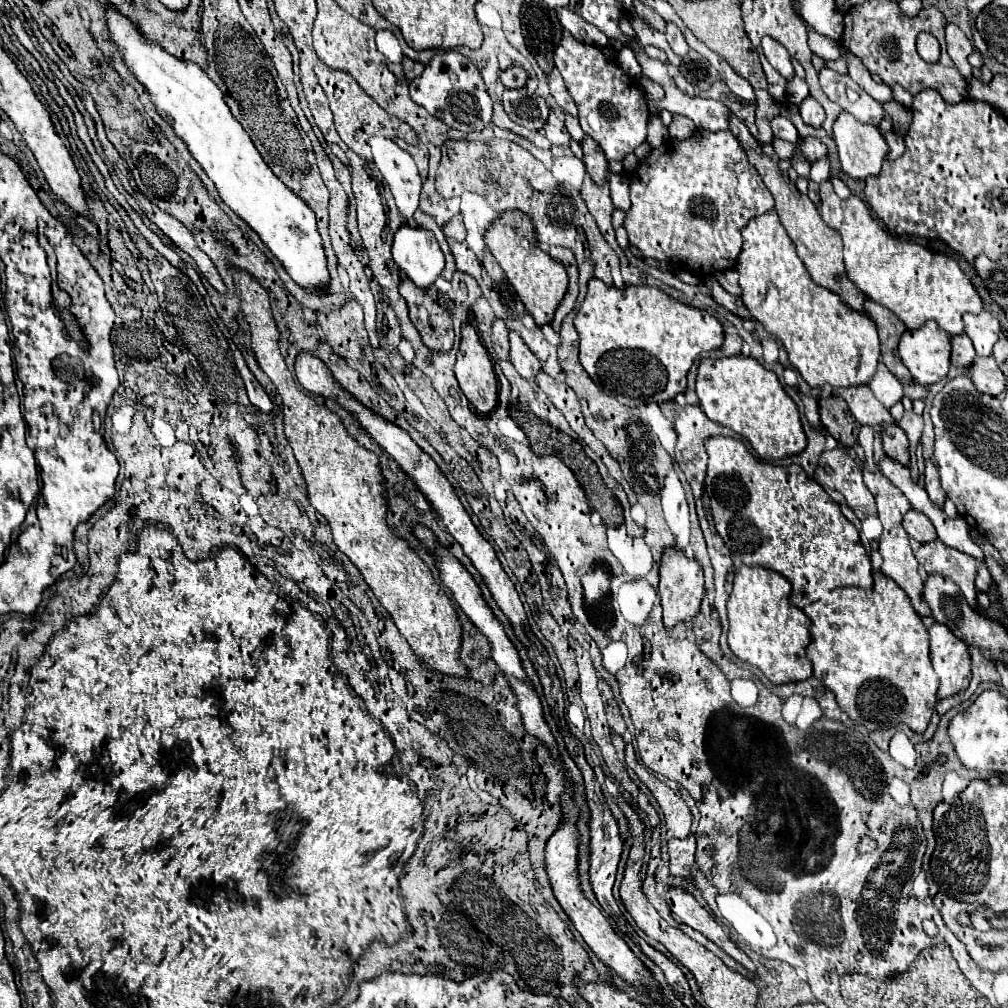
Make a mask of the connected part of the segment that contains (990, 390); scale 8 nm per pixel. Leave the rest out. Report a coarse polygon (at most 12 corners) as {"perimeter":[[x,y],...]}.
{"perimeter":[[993,357],[967,369],[975,389],[997,397],[1005,389]]}

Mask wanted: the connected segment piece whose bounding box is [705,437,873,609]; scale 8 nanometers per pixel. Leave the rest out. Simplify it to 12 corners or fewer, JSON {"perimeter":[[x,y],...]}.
{"perimeter":[[709,437],[705,491],[733,559],[799,609],[871,587],[841,507],[799,465]]}

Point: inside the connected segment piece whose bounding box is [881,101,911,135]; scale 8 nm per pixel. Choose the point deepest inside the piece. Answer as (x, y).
(901, 115)

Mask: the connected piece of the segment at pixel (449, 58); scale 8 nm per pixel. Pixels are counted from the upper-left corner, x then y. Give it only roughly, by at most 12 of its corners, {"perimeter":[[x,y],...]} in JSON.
{"perimeter":[[457,51],[437,53],[409,93],[453,129],[491,123],[481,73]]}

